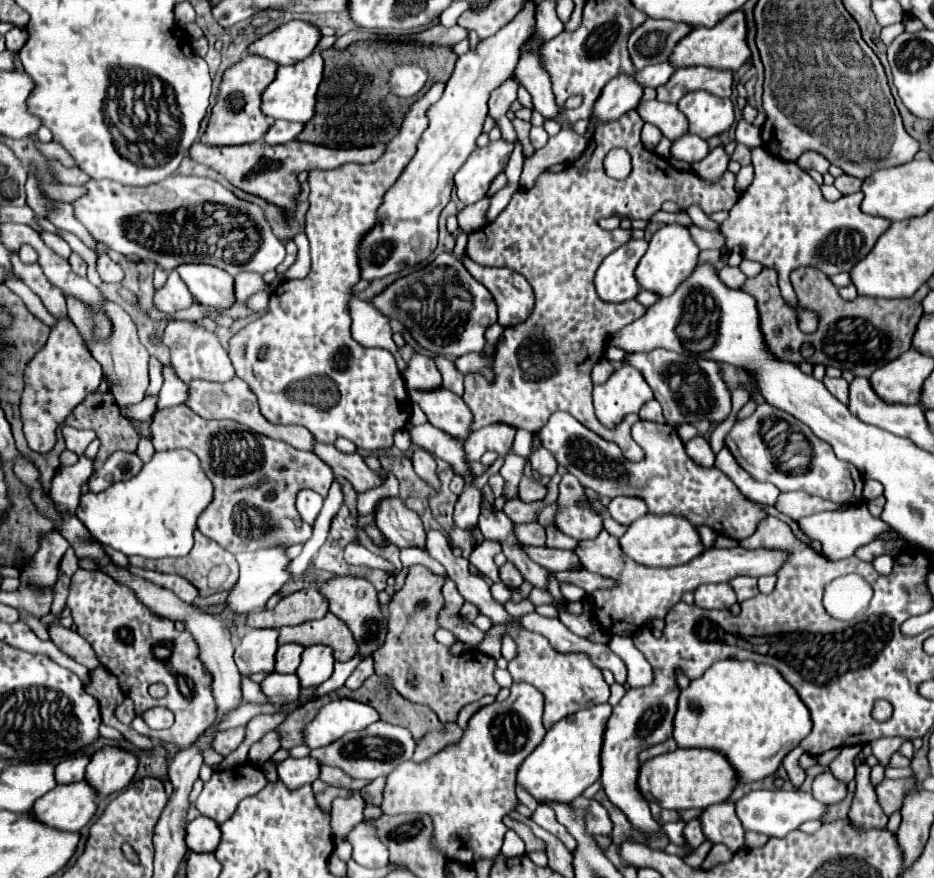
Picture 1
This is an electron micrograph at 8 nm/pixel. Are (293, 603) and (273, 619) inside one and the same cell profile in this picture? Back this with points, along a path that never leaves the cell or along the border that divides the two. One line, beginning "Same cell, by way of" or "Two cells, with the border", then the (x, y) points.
Same cell, by way of (283, 610)

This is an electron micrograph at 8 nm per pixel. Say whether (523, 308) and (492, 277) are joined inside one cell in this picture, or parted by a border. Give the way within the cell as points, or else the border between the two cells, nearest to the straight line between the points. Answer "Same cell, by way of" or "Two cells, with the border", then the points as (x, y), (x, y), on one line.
Same cell, by way of (499, 296), (491, 281)

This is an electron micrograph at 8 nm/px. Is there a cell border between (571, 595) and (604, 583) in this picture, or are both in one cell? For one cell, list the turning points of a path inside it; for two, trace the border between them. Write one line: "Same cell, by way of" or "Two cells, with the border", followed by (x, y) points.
Two cells, with the border (559, 582), (573, 582), (576, 586), (583, 588), (588, 596)

